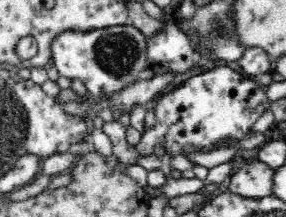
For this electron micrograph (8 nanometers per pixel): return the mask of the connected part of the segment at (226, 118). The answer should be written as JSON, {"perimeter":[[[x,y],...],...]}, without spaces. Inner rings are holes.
{"perimeter":[[[226,65],[217,66],[193,75],[168,93],[163,91],[154,110],[157,123],[142,134],[135,147],[141,156],[151,156],[153,146],[162,144],[170,154],[172,170],[183,172],[196,165],[183,152],[196,152],[197,148],[211,147],[224,140],[241,140],[270,104],[266,89],[258,80],[243,76]]]}

